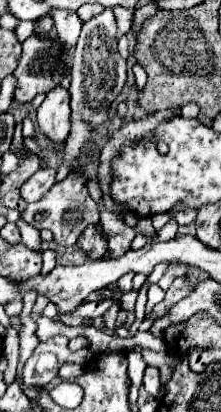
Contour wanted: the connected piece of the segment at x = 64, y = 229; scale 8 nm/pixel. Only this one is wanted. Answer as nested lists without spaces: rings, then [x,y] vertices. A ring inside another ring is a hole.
[[[73,167],[63,181],[57,181],[45,193],[43,199],[39,199],[37,203],[29,203],[21,213],[21,217],[37,229],[51,229],[55,243],[63,247],[71,247],[75,245],[75,241],[79,239],[79,235],[87,225],[99,221],[99,209],[87,191],[87,175],[79,167]]]

